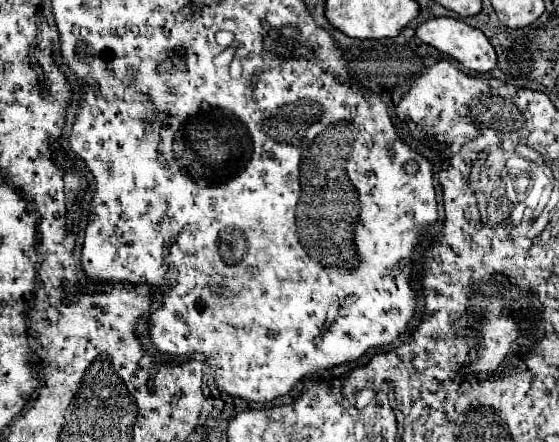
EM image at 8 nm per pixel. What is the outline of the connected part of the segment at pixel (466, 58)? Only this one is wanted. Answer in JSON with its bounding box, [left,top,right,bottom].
[416,16,496,74]

